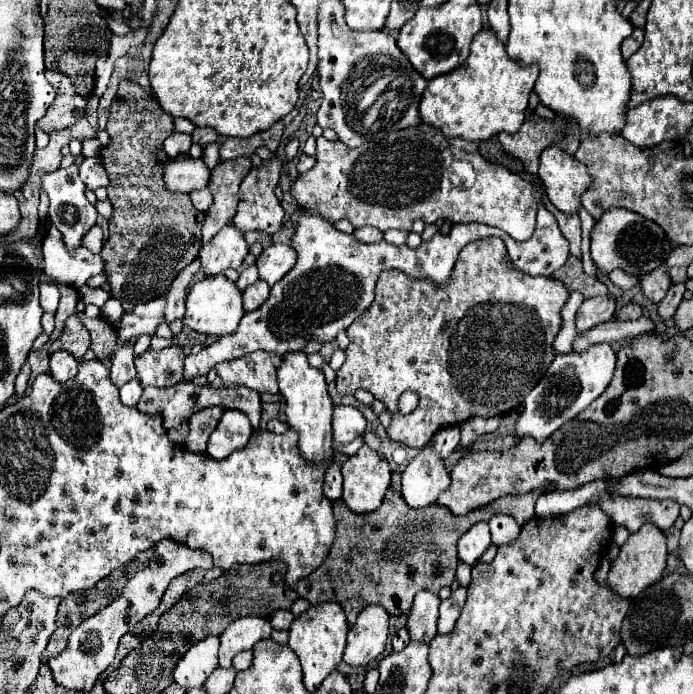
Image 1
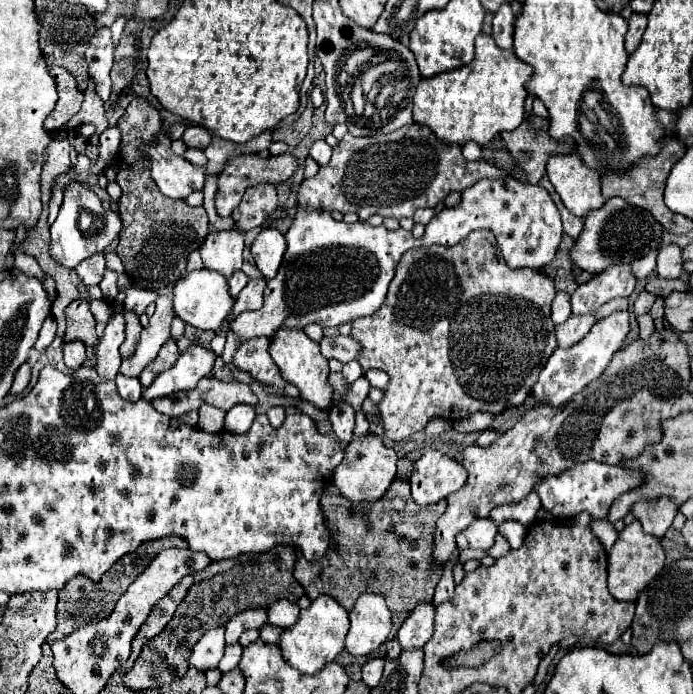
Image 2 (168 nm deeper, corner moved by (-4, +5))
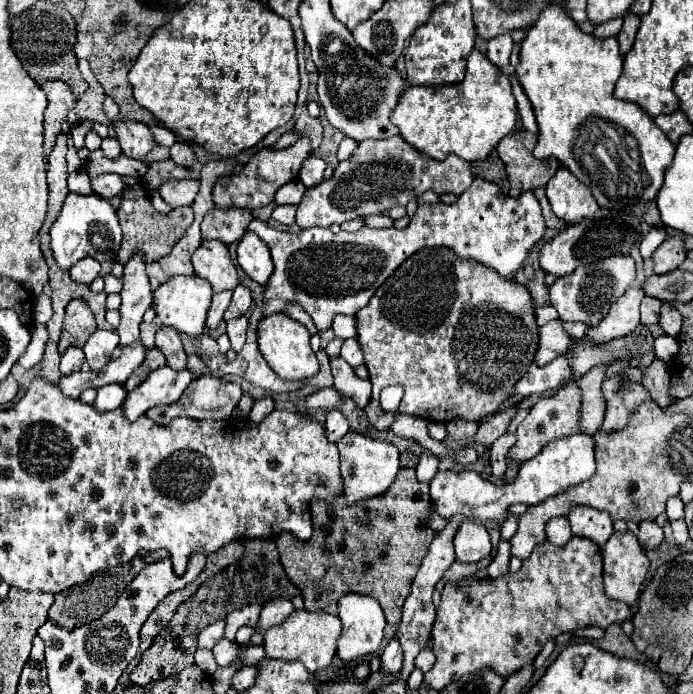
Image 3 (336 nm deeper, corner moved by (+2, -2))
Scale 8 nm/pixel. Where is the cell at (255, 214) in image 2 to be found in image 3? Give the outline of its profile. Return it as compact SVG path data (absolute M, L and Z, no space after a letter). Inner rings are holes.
M213 208L201 222L203 240L221 240L223 244L233 244L245 234L251 218L253 216L249 210Z

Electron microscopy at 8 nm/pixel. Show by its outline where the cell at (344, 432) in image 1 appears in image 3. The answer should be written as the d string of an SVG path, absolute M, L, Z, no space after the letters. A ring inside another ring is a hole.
M329 410L325 420L325 436L331 442L339 442L347 432L349 432L349 424L347 418L341 414L341 410Z

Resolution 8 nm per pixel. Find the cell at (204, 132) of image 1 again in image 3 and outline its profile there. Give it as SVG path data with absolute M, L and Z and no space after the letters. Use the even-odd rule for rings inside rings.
M175 142L175 144L169 148L169 154L171 154L171 160L173 160L177 166L183 166L183 168L191 168L193 162L195 162L195 154L193 154L193 148L191 148L189 144Z

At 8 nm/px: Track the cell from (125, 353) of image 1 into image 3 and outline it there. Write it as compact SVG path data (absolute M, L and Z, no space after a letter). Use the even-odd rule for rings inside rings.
M135 252L129 262L125 264L125 274L123 274L123 290L121 290L121 324L117 328L121 346L131 344L139 338L139 324L143 320L145 310L153 302L151 294L151 284L145 274L145 262L139 252Z

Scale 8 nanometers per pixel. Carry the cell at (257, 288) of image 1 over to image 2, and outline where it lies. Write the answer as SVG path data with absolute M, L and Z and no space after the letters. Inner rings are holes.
M251 279L247 283L247 287L239 293L239 297L235 299L235 309L233 309L233 317L237 317L243 311L251 311L251 309L261 309L263 305L263 291L265 291L267 279Z

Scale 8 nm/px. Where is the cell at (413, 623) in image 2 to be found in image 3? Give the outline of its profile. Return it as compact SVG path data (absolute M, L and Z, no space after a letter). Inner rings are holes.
M391 640L381 654L381 672L391 676L397 674L399 670L401 670L401 646L397 644L397 640Z

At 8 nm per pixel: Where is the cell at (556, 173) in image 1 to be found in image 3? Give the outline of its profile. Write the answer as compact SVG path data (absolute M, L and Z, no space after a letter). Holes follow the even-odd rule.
M565 166L557 170L557 176L553 176L545 188L555 216L567 224L579 224L585 218L593 218L599 208L589 188L585 188Z

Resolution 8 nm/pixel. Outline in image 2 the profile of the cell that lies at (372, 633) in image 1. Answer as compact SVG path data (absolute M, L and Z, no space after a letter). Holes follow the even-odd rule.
M365 593L349 613L351 629L345 639L345 649L355 657L365 657L377 651L389 637L391 611L385 599L375 593Z

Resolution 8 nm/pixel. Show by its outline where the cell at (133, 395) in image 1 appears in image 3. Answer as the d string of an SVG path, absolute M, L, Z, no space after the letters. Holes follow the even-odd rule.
M109 384L105 388L97 388L93 408L97 412L115 410L121 404L121 400L125 400L125 396L127 396L127 392L125 392L125 388L121 388L121 384Z

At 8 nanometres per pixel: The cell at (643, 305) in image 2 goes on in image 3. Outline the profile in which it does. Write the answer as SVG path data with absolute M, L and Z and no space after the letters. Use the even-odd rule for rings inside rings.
M645 296L641 302L641 324L655 324L659 322L659 310L661 310L661 300Z

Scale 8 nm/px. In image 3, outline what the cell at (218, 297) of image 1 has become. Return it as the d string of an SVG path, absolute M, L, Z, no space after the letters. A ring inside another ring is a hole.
M175 276L153 292L153 310L161 324L171 326L177 332L185 332L189 336L199 336L205 332L205 316L209 310L211 296L213 292L207 280L199 276Z

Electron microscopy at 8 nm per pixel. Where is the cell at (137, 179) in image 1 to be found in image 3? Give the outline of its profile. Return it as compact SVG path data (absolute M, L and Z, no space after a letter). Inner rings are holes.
M135 184L135 186L127 188L123 192L123 200L121 200L121 206L117 212L119 212L119 222L123 228L123 242L121 242L121 250L117 254L117 262L121 262L121 264L127 264L127 256L133 252L141 252L145 262L161 260L165 256L165 252L169 252L169 248L173 248L173 244L185 234L185 228L189 228L189 224L193 222L191 206L171 210L169 214L155 212L149 198L145 196L145 184Z

